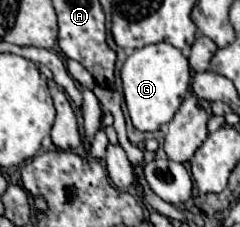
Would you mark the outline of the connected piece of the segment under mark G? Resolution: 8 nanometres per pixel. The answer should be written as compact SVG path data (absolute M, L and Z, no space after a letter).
M153 43L145 45L141 49L135 49L123 69L121 69L121 79L123 79L123 91L125 91L125 103L129 107L129 115L133 125L139 131L157 131L161 125L169 123L179 109L189 81L189 61L177 47L169 43Z

